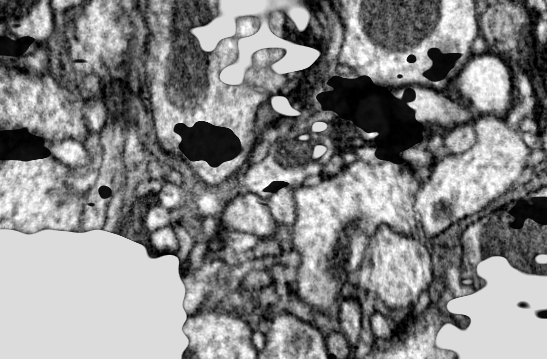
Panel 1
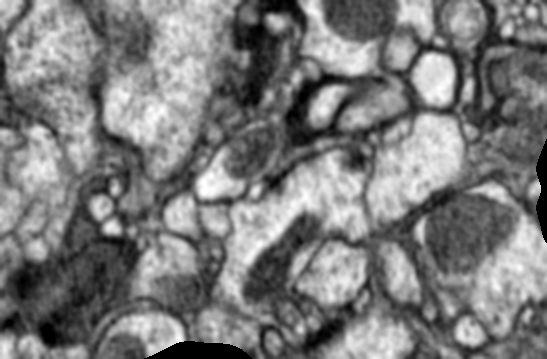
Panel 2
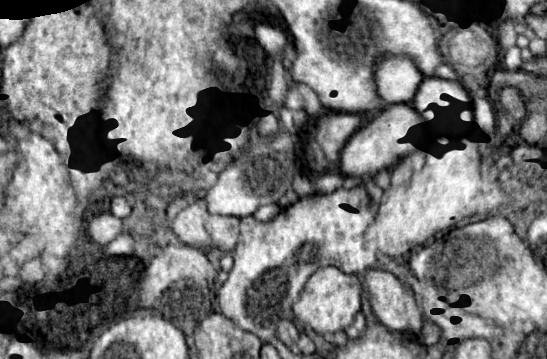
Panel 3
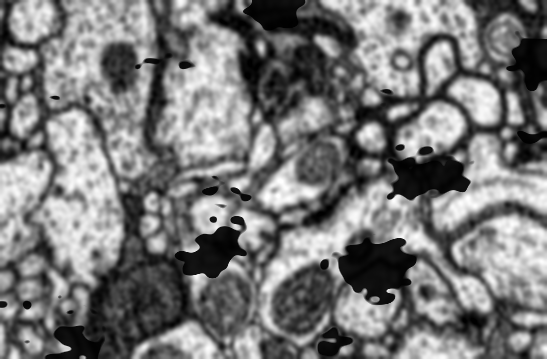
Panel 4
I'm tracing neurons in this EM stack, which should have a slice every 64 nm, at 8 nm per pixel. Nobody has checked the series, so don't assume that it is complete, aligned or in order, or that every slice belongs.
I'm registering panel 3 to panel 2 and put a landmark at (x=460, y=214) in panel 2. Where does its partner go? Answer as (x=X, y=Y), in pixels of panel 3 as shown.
(x=462, y=252)

